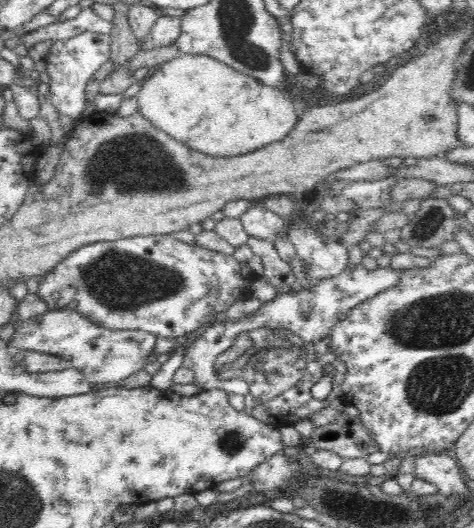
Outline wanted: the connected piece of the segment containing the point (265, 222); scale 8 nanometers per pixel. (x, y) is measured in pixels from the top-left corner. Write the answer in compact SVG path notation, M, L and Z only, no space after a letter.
M254 205L241 217L244 231L249 236L266 240L276 240L286 230L286 219L270 212L260 205Z

